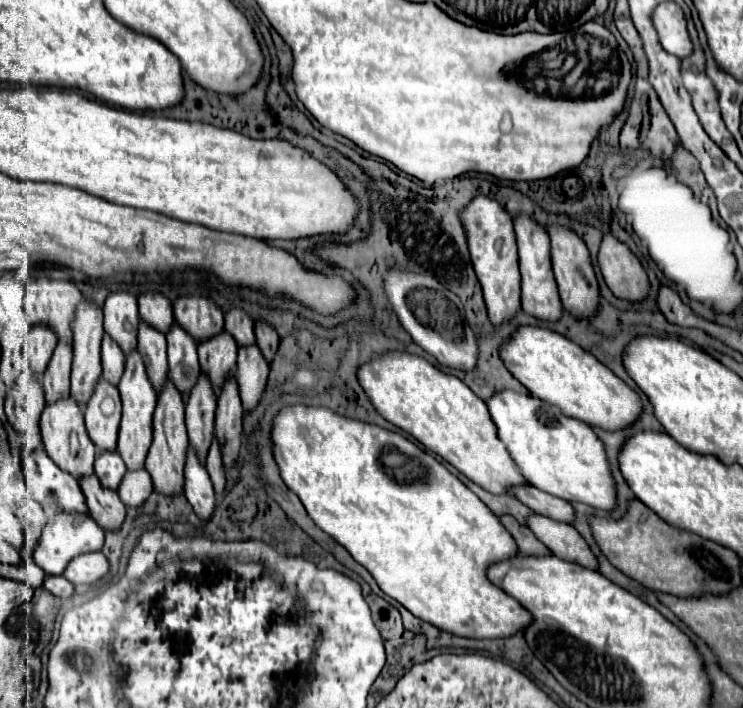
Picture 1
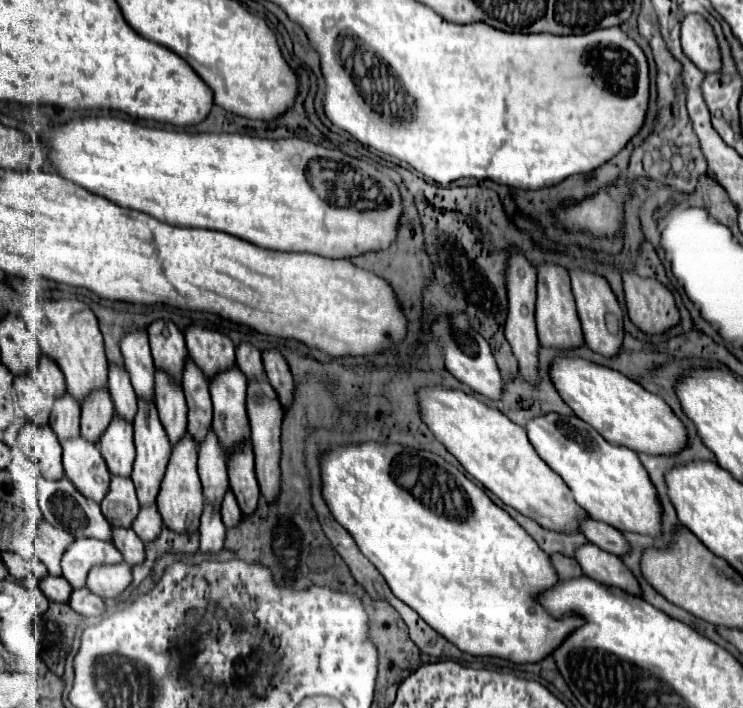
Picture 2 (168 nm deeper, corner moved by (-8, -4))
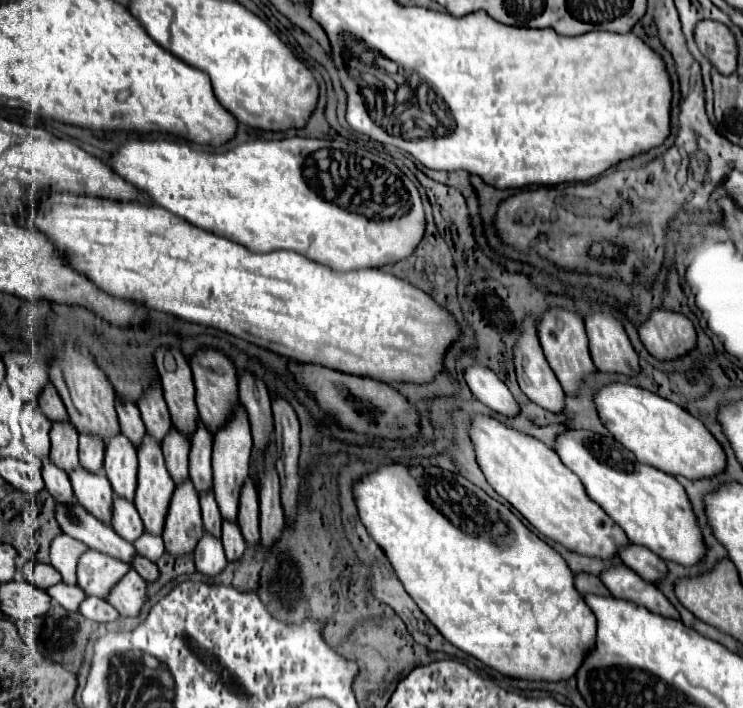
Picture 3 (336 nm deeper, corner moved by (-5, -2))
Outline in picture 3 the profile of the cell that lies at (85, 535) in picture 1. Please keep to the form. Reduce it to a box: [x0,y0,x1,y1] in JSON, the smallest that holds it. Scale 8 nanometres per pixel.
[77,550,131,598]

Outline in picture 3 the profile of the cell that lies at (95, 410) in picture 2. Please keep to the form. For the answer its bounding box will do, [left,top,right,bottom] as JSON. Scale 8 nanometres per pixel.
[79,434,105,472]

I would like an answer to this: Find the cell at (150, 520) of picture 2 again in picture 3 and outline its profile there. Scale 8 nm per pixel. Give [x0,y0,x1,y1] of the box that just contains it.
[135,532,165,562]

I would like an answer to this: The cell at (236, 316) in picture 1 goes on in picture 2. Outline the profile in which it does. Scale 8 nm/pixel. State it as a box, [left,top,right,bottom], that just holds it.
[236,342,264,378]

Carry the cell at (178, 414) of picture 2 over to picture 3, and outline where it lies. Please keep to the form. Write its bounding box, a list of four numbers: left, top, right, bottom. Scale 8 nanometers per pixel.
[163,428,189,484]

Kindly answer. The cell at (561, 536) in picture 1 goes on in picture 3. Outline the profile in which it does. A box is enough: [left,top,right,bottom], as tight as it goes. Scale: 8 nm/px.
[601,566,681,620]

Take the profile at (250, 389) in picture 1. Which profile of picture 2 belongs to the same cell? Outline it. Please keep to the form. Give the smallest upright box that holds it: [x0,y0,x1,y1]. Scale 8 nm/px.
[246,374,284,500]

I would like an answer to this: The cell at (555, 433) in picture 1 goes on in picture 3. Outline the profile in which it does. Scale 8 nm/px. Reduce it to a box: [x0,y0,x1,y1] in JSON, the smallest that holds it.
[557,430,705,566]

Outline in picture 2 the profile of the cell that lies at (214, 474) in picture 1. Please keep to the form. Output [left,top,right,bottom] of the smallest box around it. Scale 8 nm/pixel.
[222,490,242,528]

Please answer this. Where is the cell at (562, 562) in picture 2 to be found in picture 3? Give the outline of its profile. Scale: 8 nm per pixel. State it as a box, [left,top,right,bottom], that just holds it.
[575,574,611,596]

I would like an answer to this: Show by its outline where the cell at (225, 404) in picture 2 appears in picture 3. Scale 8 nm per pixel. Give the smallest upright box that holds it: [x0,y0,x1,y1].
[213,406,251,522]

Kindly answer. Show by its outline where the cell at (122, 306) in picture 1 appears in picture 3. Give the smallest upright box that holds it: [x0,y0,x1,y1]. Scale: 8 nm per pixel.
[139,386,171,444]

